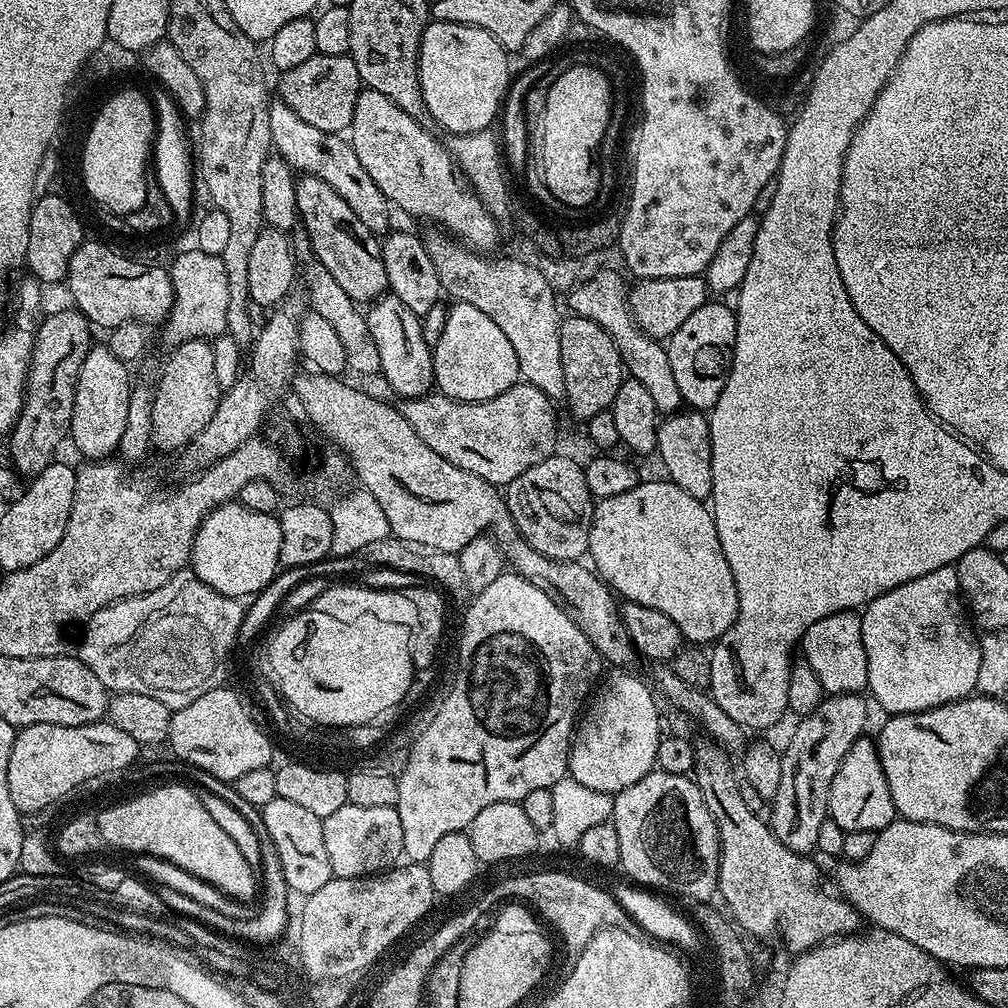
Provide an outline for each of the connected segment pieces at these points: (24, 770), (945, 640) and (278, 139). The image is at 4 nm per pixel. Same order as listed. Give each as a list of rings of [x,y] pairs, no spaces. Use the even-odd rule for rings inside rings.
[[[107,722],[82,726],[35,724],[21,728],[17,731],[16,741],[10,750],[10,798],[21,814],[40,812],[87,780],[96,780],[107,772],[120,772],[124,767],[127,769],[135,765],[136,752],[138,746],[134,738]]]
[[[955,567],[930,570],[930,574],[922,574],[922,578],[899,584],[894,590],[874,598],[863,609],[860,621],[862,646],[866,646],[867,691],[872,692],[871,699],[876,699],[885,708],[885,713],[901,716],[925,712],[955,700],[964,700],[976,692],[978,666],[982,666],[980,640],[972,633],[973,625],[962,599]]]
[[[281,102],[269,103],[268,110],[270,138],[278,155],[297,173],[317,176],[322,178],[322,182],[327,182],[334,189],[334,194],[338,194],[342,202],[354,210],[362,226],[377,234],[387,233],[390,225],[384,217],[386,201],[378,186],[374,186],[374,178],[370,178],[370,174],[366,174],[366,169],[362,167],[362,162],[358,162],[358,154],[354,154],[351,143],[343,135],[310,126]]]

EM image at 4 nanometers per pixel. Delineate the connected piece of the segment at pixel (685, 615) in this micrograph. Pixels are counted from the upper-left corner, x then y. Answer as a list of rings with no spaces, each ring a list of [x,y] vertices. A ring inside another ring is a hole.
[[[667,478],[648,480],[645,484],[644,481],[637,482],[634,490],[626,490],[626,494],[614,494],[614,498],[599,501],[592,509],[592,525],[588,531],[587,555],[592,556],[590,564],[596,575],[616,593],[617,597],[634,604],[650,606],[654,610],[666,614],[666,618],[670,618],[670,622],[674,622],[674,626],[678,626],[685,641],[691,642],[693,645],[711,645],[719,640],[722,634],[726,634],[726,630],[730,630],[730,626],[734,626],[738,614],[738,590],[734,582],[734,574],[730,570],[730,562],[726,562],[726,554],[722,554],[722,542],[718,542],[718,530],[712,517],[711,507],[703,500],[690,498],[690,494],[686,494],[686,490],[682,490],[682,486],[672,483]]]

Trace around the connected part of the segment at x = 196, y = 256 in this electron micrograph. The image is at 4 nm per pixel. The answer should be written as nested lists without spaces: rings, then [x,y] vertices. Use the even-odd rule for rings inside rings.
[[[199,250],[175,253],[170,265],[172,277],[172,311],[168,313],[164,340],[174,349],[187,340],[208,340],[227,333],[226,312],[229,305],[226,268],[222,256]]]

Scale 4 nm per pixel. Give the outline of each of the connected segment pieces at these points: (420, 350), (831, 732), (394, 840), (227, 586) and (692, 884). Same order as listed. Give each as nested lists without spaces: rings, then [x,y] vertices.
[[[385,294],[367,309],[368,329],[374,338],[374,346],[378,346],[380,372],[384,380],[397,392],[396,396],[421,397],[433,387],[432,374],[433,349],[422,338],[421,317],[416,316],[398,297]]]
[[[860,694],[828,696],[814,711],[803,717],[799,721],[800,725],[793,730],[792,741],[789,742],[788,749],[783,749],[780,757],[782,779],[778,785],[778,794],[774,794],[770,801],[770,827],[772,833],[782,842],[782,846],[801,854],[811,853],[816,848],[818,830],[822,830],[822,822],[829,819],[830,782],[834,782],[834,774],[838,774],[838,766],[842,766],[842,758],[846,758],[850,746],[854,746],[854,742],[865,735],[869,701],[864,701],[864,698]]]
[[[344,804],[342,810],[334,810],[334,814],[330,814],[324,819],[324,837],[326,838],[326,854],[330,854],[330,866],[332,867],[332,875],[335,878],[358,878],[359,876],[370,876],[379,874],[385,870],[391,869],[397,863],[396,859],[401,859],[404,850],[404,839],[402,838],[402,818],[398,818],[395,808],[390,806],[354,806],[353,804]]]
[[[239,502],[217,504],[196,532],[190,570],[218,594],[252,598],[277,576],[281,550],[282,526],[275,515],[250,510]]]
[[[667,770],[647,772],[634,786],[615,793],[612,801],[610,823],[618,830],[619,867],[629,881],[649,890],[661,893],[673,892],[676,896],[685,896],[690,902],[708,902],[717,895],[720,886],[720,835],[718,826],[706,806],[704,791],[696,785],[691,775],[683,776],[679,772]]]

